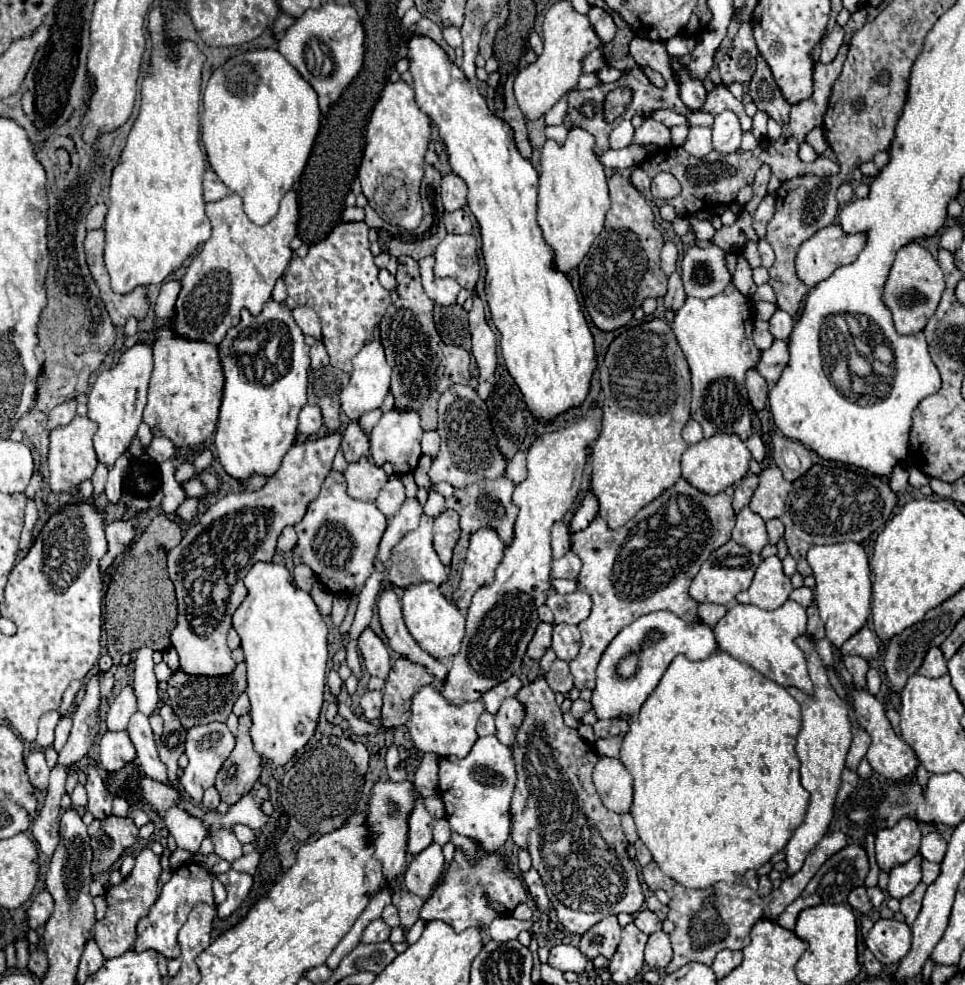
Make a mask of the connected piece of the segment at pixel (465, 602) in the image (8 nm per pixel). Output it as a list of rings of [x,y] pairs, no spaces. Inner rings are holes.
[[[489,526],[479,528],[471,534],[467,560],[461,574],[461,586],[453,594],[459,610],[469,608],[475,590],[485,584],[491,584],[491,580],[495,578],[495,568],[503,558],[503,548],[503,540]]]

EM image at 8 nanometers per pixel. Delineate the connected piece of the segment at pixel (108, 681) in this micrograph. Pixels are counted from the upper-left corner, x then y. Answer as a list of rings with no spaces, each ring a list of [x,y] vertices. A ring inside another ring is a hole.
[[[112,666],[105,676],[101,676],[101,696],[103,698],[111,698],[114,687],[114,674],[117,670],[116,666]]]

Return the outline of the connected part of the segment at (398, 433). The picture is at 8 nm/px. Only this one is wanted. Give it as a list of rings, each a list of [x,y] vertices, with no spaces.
[[[393,408],[381,416],[379,424],[369,434],[371,436],[371,456],[375,458],[377,466],[381,466],[383,462],[391,462],[395,468],[395,474],[411,472],[421,458],[421,434],[423,434],[421,418],[419,414],[415,414],[415,410]]]

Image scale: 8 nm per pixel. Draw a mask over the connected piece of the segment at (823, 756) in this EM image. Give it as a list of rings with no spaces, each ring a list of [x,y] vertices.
[[[799,636],[795,644],[805,652],[807,656],[807,668],[813,682],[813,694],[803,694],[797,688],[787,688],[787,692],[799,702],[803,712],[803,724],[801,732],[797,736],[797,756],[801,760],[801,784],[811,794],[809,808],[805,812],[805,818],[801,826],[793,832],[785,852],[787,852],[787,874],[795,874],[801,870],[807,854],[817,846],[817,842],[825,836],[829,822],[833,818],[833,804],[835,804],[841,772],[845,768],[845,756],[851,746],[851,722],[849,722],[849,704],[837,696],[833,686],[827,678],[827,668],[821,664],[821,658],[815,652],[815,644],[809,640],[809,636]]]

